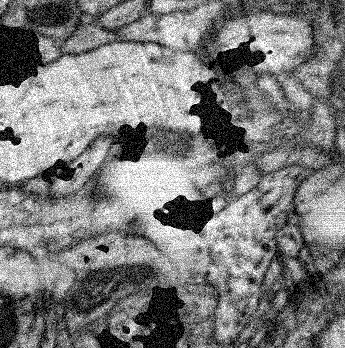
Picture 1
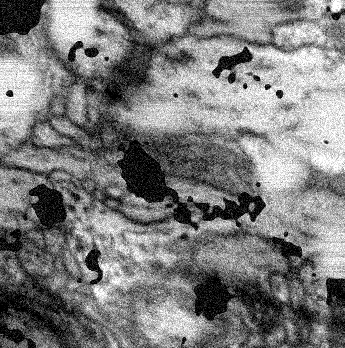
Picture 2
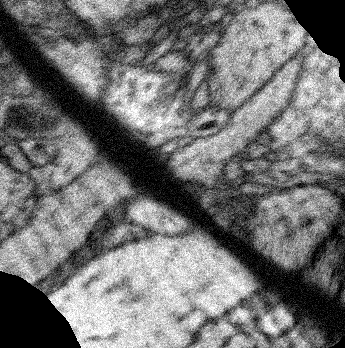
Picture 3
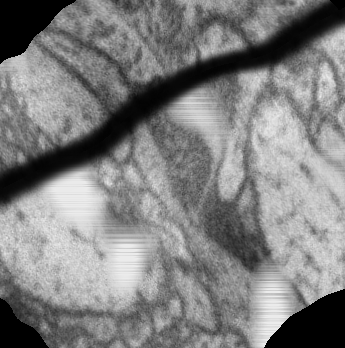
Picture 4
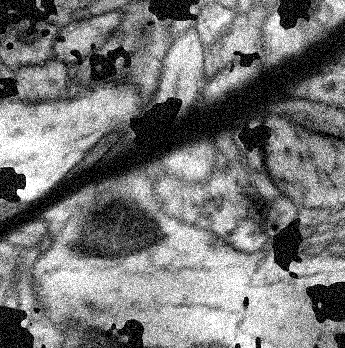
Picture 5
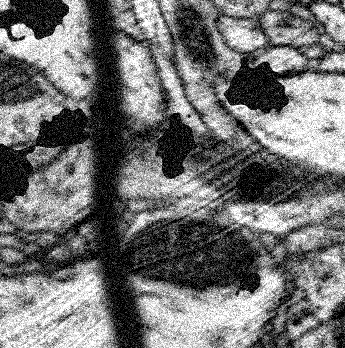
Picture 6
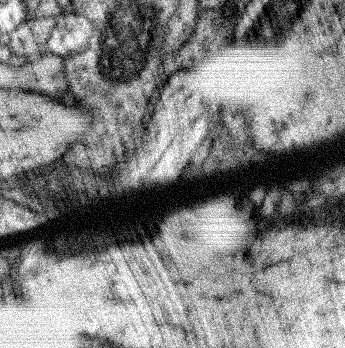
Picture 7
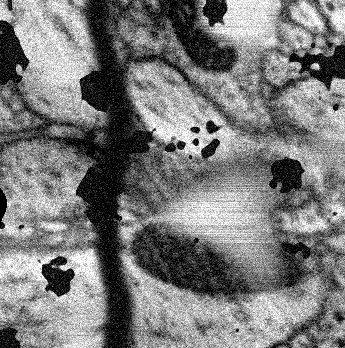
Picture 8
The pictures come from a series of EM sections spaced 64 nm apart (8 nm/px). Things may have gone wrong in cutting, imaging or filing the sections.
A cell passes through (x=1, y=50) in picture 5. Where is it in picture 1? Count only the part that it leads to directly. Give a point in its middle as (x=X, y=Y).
(x=44, y=9)

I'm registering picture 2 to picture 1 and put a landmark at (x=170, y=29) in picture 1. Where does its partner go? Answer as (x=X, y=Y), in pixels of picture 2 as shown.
(x=160, y=17)

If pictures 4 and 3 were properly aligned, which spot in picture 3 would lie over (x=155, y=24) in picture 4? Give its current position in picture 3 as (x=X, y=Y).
(x=325, y=146)

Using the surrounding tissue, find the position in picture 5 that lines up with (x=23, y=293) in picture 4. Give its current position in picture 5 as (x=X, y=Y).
(x=173, y=347)

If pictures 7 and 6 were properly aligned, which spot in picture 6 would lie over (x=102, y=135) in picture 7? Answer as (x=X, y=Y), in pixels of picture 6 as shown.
(x=222, y=112)

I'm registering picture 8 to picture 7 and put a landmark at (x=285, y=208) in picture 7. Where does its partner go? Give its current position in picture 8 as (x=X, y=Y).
(x=73, y=243)

